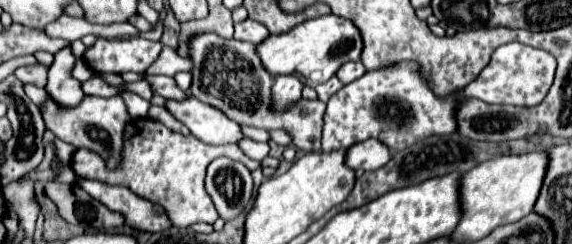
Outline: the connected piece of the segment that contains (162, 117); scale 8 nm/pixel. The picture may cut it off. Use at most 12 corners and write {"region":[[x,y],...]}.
{"region":[[152,106],[148,118],[180,132],[182,124],[165,107]]}

